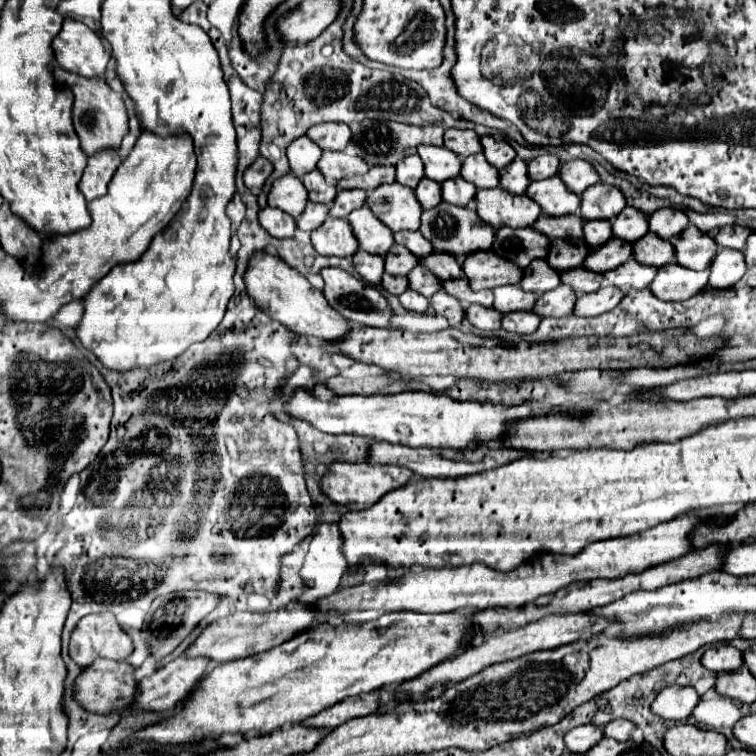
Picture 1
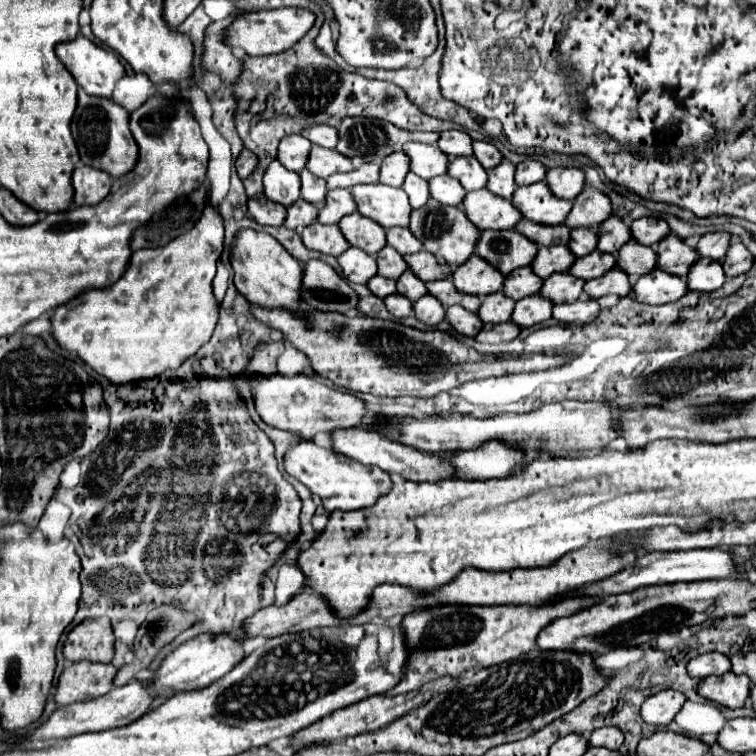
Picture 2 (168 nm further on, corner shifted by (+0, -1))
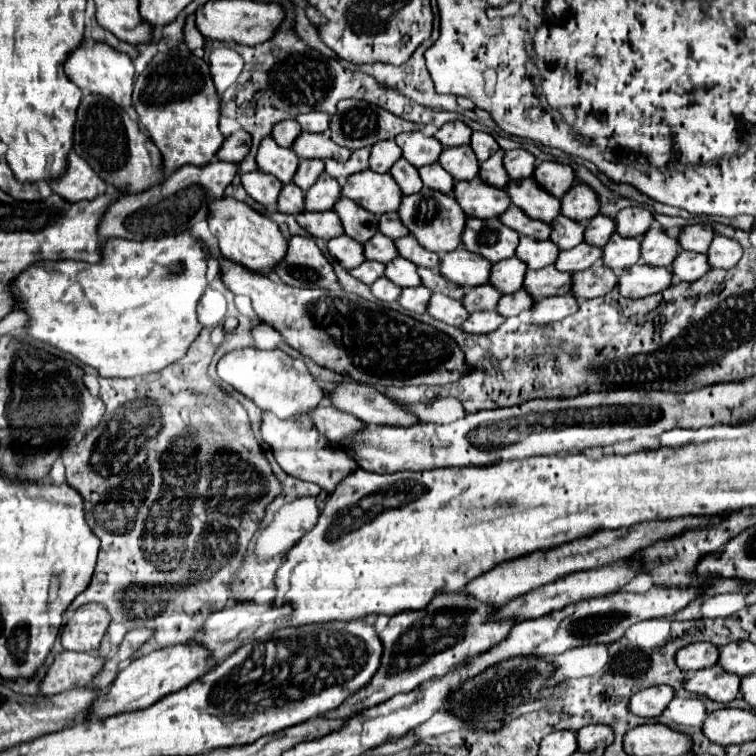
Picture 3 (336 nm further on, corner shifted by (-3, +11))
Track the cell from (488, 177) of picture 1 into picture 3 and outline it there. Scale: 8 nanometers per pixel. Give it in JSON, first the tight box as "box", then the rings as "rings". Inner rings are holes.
{"box":[439,146,479,180],"rings":[[[455,146],[455,148],[443,148],[439,156],[439,164],[451,172],[457,180],[471,180],[479,172],[479,160],[473,154],[471,146]]]}

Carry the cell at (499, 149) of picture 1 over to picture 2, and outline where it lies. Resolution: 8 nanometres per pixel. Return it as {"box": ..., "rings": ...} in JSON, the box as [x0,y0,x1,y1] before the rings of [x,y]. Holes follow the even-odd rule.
{"box":[474,142,502,170],"rings":[[[474,142],[474,156],[486,170],[490,170],[502,162],[502,152],[490,142]]]}

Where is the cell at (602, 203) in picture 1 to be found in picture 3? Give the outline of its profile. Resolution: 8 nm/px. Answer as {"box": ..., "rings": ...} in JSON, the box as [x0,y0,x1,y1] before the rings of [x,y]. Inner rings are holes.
{"box":[561,182,599,224],"rings":[[[575,182],[573,188],[561,196],[561,214],[577,220],[579,224],[585,224],[595,214],[599,214],[599,198],[587,184]]]}

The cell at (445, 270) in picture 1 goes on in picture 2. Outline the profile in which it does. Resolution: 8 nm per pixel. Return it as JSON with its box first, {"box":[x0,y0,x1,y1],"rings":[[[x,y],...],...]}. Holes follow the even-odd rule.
{"box":[406,250,452,282],"rings":[[[420,250],[416,254],[406,254],[406,262],[410,264],[410,270],[424,282],[428,280],[444,280],[452,276],[450,264],[444,260],[438,260],[436,256],[430,256],[430,252]]]}

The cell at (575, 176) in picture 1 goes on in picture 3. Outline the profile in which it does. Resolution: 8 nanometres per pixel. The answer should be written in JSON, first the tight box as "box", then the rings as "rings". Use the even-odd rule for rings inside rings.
{"box":[533,162,575,198],"rings":[[[541,162],[541,166],[535,168],[533,178],[549,194],[561,198],[571,188],[575,174],[573,174],[571,166],[565,166],[565,164],[559,164],[559,162]]]}

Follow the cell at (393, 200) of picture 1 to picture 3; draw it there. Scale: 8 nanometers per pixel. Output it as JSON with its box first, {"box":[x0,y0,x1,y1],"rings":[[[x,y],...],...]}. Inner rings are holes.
{"box":[341,170,403,216],"rings":[[[365,170],[345,180],[345,184],[341,186],[341,196],[353,200],[375,216],[381,216],[385,212],[395,212],[403,194],[389,174]]]}

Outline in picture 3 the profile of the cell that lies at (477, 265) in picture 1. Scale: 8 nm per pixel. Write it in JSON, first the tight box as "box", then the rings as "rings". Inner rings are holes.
{"box":[439,248,491,290],"rings":[[[457,248],[441,256],[439,272],[449,282],[461,284],[465,290],[477,284],[485,284],[489,280],[491,264],[483,256],[477,256],[465,248]]]}

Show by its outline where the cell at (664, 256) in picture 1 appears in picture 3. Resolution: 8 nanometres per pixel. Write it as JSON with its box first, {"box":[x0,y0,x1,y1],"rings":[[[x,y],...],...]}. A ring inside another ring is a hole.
{"box":[601,234,641,270],"rings":[[[613,234],[609,244],[603,246],[601,262],[611,270],[623,270],[637,264],[641,258],[639,254],[639,238],[623,238]]]}

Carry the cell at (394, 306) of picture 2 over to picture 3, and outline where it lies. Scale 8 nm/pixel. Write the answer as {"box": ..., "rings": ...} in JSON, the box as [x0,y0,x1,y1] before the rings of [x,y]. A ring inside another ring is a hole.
{"box":[371,278,401,302],"rings":[[[377,278],[371,284],[371,292],[381,302],[395,302],[401,294],[401,288],[397,284],[393,284],[391,280],[387,280],[387,278]]]}

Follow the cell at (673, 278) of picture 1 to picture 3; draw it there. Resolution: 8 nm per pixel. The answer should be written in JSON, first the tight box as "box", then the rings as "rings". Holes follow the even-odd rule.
{"box":[619,264,671,298],"rings":[[[635,264],[619,274],[619,294],[625,298],[645,298],[657,294],[671,284],[671,272],[667,268],[655,268],[647,264]]]}

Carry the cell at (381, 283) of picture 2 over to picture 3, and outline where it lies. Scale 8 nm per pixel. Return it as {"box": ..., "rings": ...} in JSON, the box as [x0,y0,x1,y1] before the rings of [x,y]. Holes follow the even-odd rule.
{"box":[349,260,385,284],"rings":[[[365,260],[361,266],[349,270],[349,274],[365,284],[373,284],[377,278],[383,276],[383,270],[385,270],[385,264],[377,264],[377,262],[369,262]]]}

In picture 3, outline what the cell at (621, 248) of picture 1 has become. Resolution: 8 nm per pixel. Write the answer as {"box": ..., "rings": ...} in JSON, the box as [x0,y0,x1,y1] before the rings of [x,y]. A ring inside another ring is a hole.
{"box":[555,242,601,272],"rings":[[[581,242],[581,244],[577,244],[577,248],[559,252],[555,268],[559,268],[561,272],[579,272],[579,270],[593,266],[599,260],[601,260],[601,248]]]}

